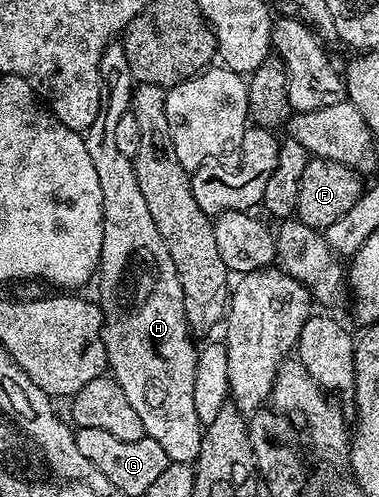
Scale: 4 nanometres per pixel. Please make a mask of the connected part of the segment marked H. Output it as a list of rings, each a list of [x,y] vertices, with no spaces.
[[[120,42],[110,43],[104,50],[100,58],[100,110],[96,114],[96,122],[87,128],[84,139],[88,146],[88,154],[92,157],[92,167],[96,169],[96,175],[100,178],[100,194],[102,195],[102,225],[104,226],[104,242],[102,243],[102,253],[98,259],[98,271],[96,273],[96,285],[98,284],[98,296],[96,303],[102,307],[102,337],[106,347],[106,362],[109,375],[128,394],[128,403],[140,414],[140,422],[144,422],[146,435],[152,437],[160,446],[164,446],[164,454],[171,462],[179,464],[190,464],[198,459],[200,454],[200,442],[204,427],[200,418],[197,417],[195,403],[192,402],[192,388],[195,381],[196,366],[199,349],[194,346],[195,337],[190,330],[190,324],[186,321],[184,314],[184,286],[180,286],[180,274],[176,274],[176,262],[172,262],[172,254],[168,254],[168,246],[164,246],[164,238],[160,238],[160,230],[156,230],[156,222],[152,222],[152,214],[148,214],[148,202],[144,202],[144,194],[140,194],[140,182],[136,182],[136,170],[134,161],[129,156],[120,154],[120,149],[116,146],[116,126],[120,123],[120,118],[130,111],[130,99],[134,96],[136,81],[132,74],[132,66],[128,66],[128,54],[124,54],[124,46]]]

